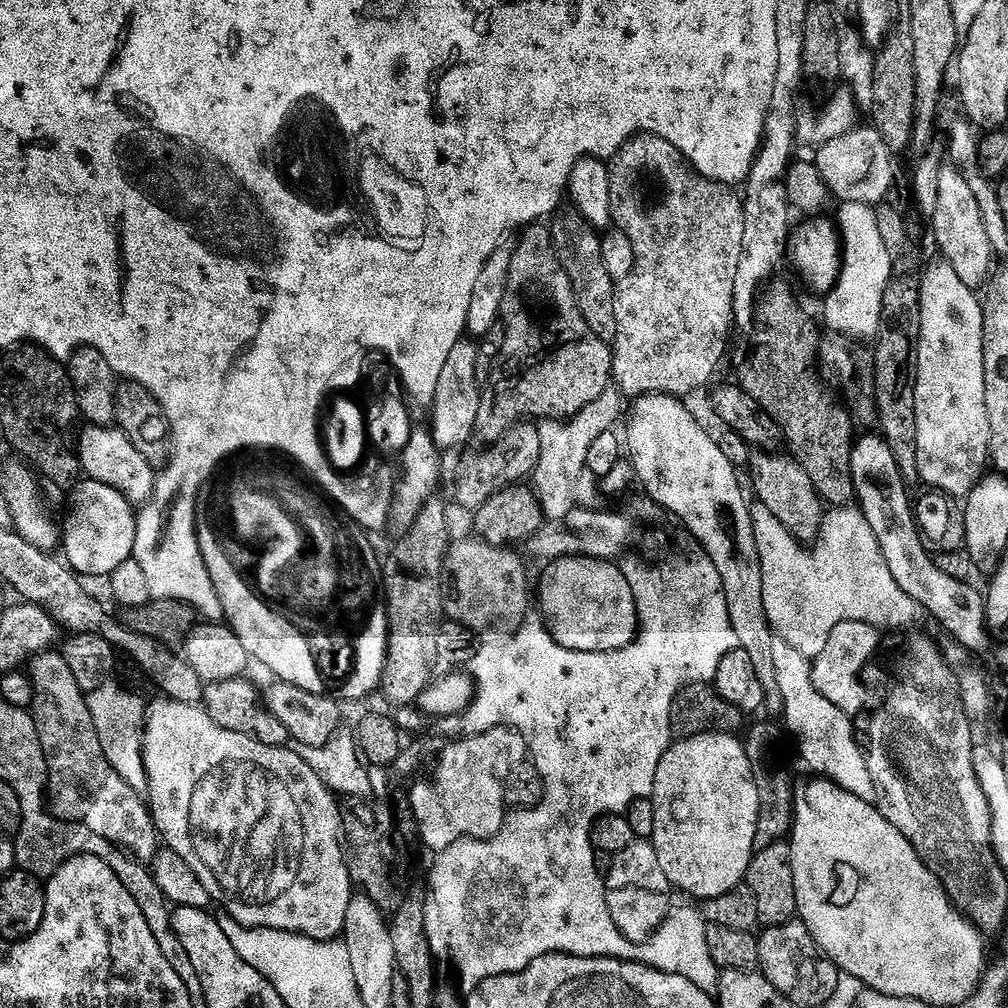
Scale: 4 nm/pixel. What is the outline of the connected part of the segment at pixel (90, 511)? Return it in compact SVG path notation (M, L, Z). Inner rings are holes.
M81 479L71 489L72 509L62 523L62 553L69 568L79 575L104 575L111 577L122 562L133 559L137 551L137 513L133 505L118 490L97 480Z

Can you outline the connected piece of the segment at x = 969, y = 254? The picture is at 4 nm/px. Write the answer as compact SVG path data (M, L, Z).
M947 166L936 176L938 190L938 210L931 217L932 232L936 235L936 244L940 247L943 259L958 273L958 278L966 282L973 290L989 279L993 271L992 243L986 234L986 222L982 210L978 206L978 198L974 198L974 190L970 190L967 177L955 166Z

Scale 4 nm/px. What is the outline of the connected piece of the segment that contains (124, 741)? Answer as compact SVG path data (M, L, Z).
M107 682L94 692L87 693L90 718L98 730L102 750L117 774L139 794L148 791L148 771L144 765L144 725L148 718L148 704L136 692L120 684Z

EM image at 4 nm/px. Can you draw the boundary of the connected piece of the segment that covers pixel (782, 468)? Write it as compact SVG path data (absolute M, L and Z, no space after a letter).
M764 454L753 463L752 478L757 501L770 511L787 530L802 544L811 544L823 529L826 506L817 494L810 476L802 470L793 457L781 454Z

